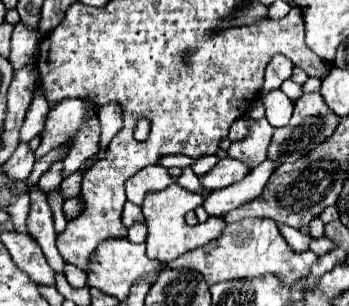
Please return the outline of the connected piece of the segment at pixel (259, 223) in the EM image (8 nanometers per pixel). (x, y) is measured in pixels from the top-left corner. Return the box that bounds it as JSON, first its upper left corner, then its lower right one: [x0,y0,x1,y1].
[169,219,317,285]

